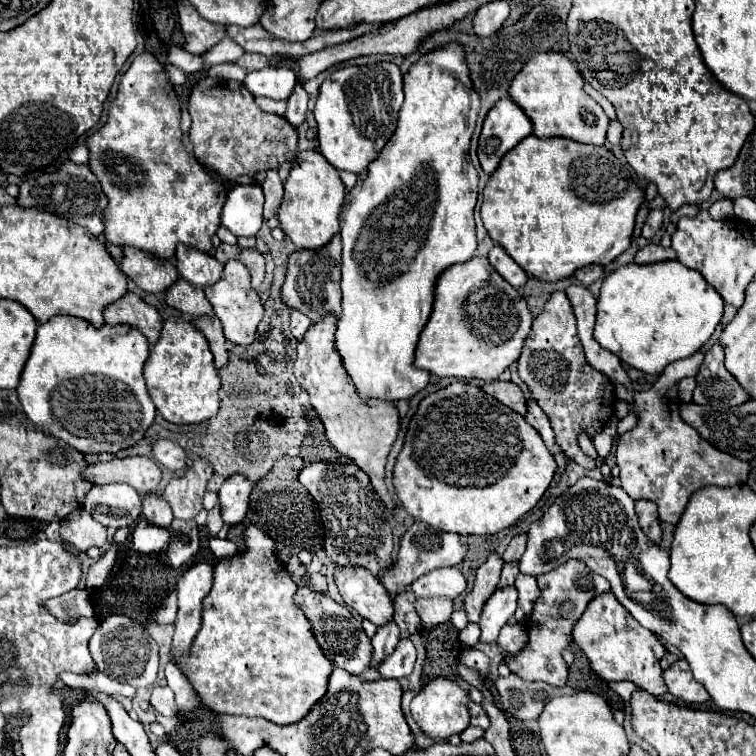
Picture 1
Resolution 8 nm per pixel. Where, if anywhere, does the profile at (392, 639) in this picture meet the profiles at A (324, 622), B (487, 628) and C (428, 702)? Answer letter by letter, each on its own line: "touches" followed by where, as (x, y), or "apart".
A: touches (371, 652)
B: apart
C: apart

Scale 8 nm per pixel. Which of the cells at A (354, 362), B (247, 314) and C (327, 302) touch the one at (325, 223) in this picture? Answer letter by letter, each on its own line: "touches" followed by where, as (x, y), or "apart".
A: touches (339, 212)
B: apart
C: touches (319, 247)

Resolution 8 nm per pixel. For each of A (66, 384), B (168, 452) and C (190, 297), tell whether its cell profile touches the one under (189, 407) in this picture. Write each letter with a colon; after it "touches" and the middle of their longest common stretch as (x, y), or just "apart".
A: touches (145, 381)
B: apart
C: touches (183, 315)

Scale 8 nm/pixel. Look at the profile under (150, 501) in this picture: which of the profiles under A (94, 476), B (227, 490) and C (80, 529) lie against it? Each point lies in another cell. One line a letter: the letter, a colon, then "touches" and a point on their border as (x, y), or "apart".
A: touches (150, 493)
B: apart
C: apart

